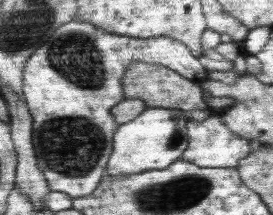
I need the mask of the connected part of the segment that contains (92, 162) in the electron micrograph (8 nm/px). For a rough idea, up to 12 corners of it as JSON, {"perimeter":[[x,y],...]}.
{"perimeter":[[73,19],[25,62],[37,168],[71,198],[102,181],[129,63],[192,82],[183,42]]}

